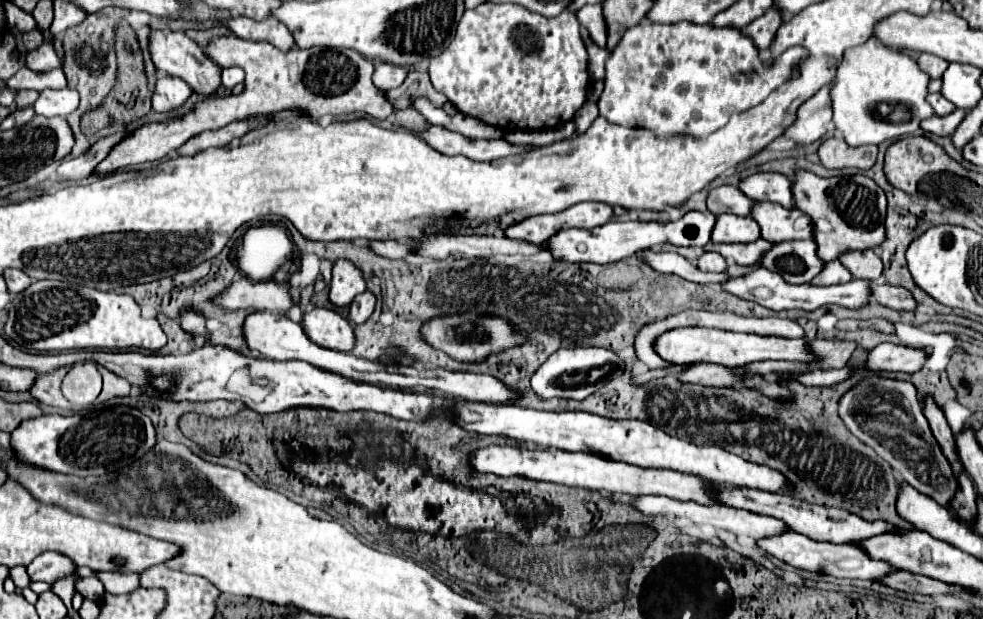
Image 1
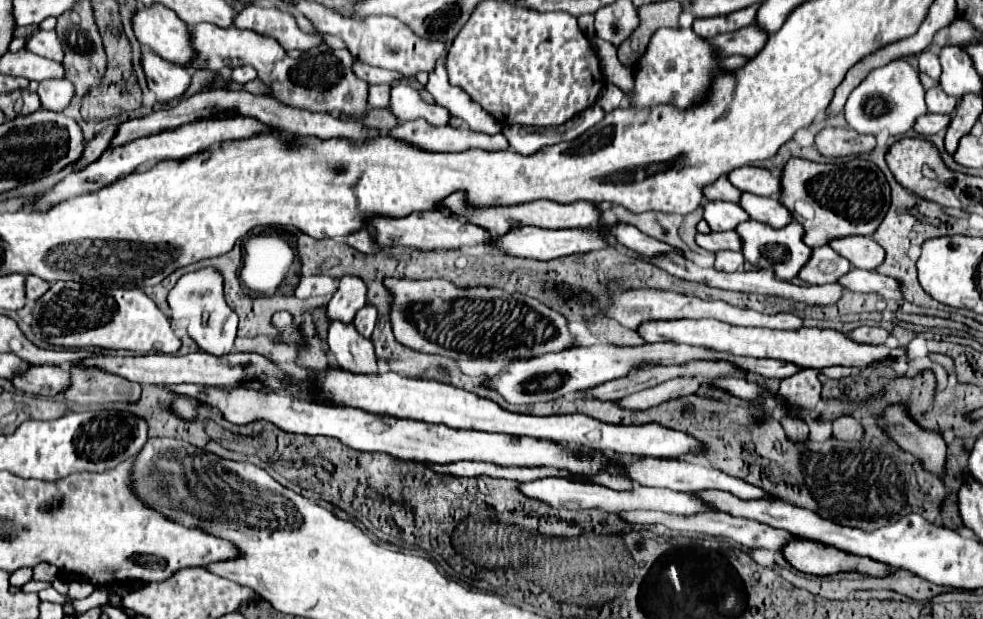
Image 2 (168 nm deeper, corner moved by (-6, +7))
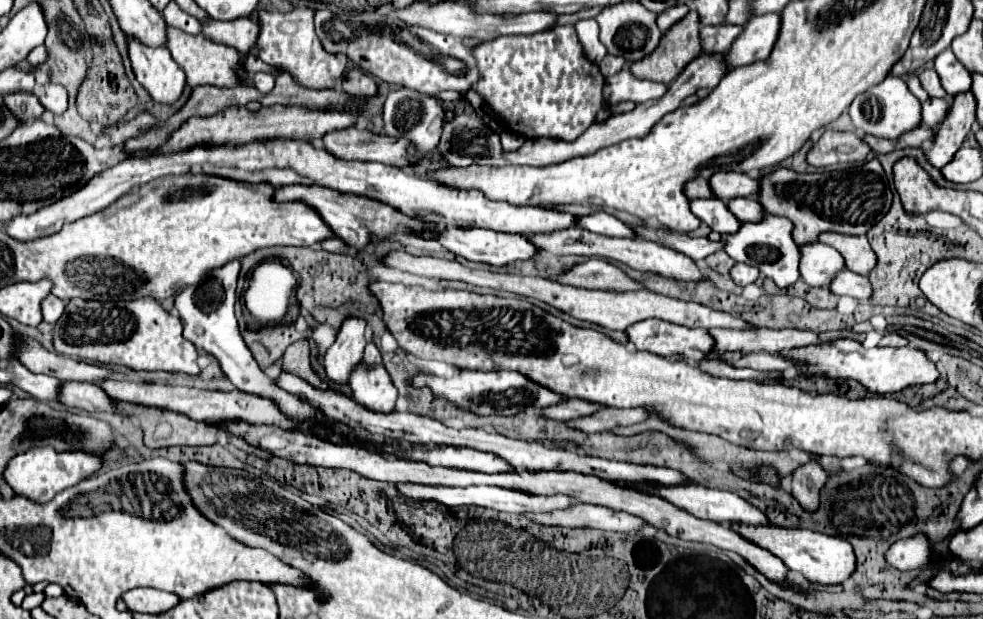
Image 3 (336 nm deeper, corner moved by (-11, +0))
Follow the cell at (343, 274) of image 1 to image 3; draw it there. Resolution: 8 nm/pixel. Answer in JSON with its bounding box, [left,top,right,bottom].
[322,315,366,383]

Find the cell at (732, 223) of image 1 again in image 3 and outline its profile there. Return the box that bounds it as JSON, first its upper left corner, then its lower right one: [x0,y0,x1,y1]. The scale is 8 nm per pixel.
[690,199,742,237]

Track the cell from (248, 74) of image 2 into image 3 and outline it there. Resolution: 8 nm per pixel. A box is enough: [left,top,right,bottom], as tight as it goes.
[252,73,274,93]

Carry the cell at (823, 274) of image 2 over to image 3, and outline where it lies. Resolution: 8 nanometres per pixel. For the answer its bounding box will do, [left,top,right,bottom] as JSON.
[800,243,846,287]

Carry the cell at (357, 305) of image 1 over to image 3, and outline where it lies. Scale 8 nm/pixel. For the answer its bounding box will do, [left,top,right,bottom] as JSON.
[364,341,382,365]

